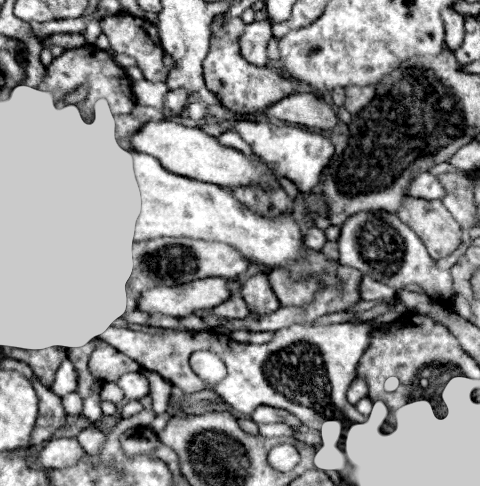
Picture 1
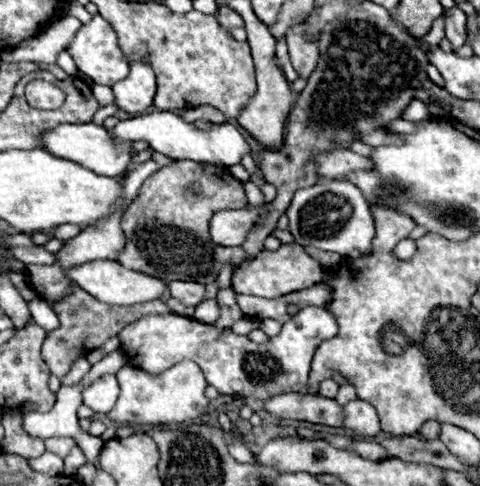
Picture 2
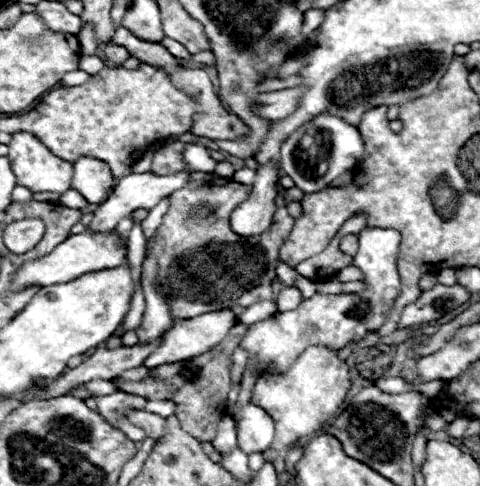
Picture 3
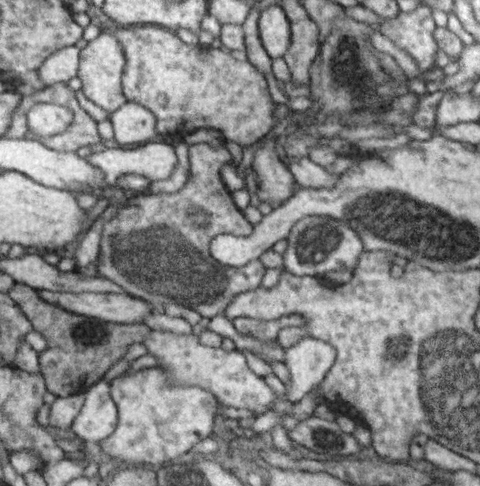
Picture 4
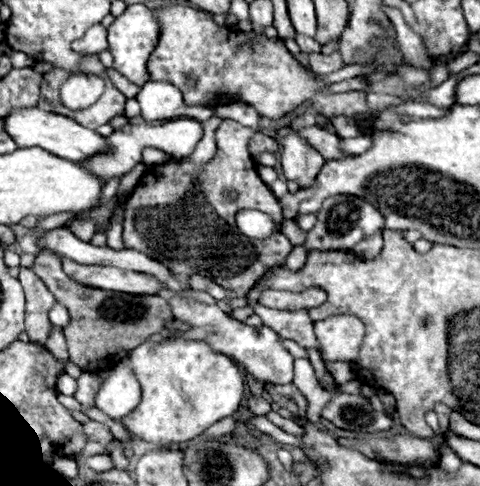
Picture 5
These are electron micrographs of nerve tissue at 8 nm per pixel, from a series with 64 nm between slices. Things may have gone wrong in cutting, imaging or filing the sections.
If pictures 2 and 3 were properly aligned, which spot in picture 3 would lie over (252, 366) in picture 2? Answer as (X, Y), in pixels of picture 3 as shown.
(356, 312)

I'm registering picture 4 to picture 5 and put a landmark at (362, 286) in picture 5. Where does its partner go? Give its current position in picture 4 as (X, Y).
(335, 311)

